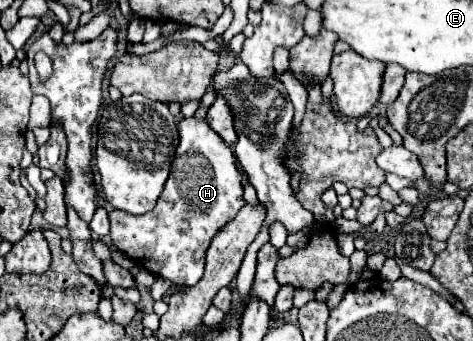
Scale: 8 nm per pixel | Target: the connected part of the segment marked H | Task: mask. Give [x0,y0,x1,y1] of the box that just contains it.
[109,118,245,286]

